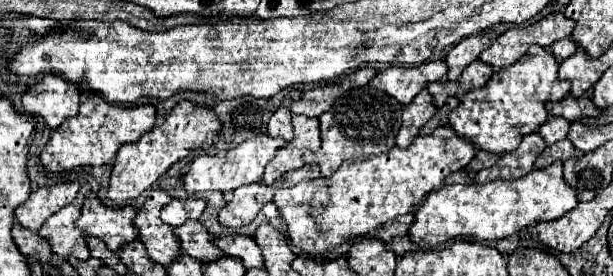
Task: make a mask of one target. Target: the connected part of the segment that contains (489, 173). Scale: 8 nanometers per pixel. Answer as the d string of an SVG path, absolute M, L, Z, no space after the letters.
M529 133L529 135L523 137L521 145L515 151L503 153L493 167L481 169L475 175L475 183L487 183L487 181L493 181L493 179L523 177L533 169L535 159L539 157L539 153L543 149L545 149L545 141L537 133Z

